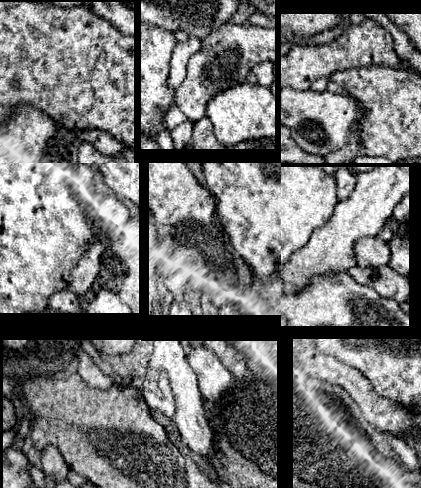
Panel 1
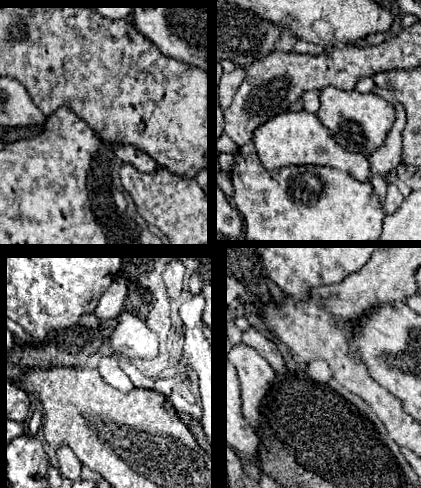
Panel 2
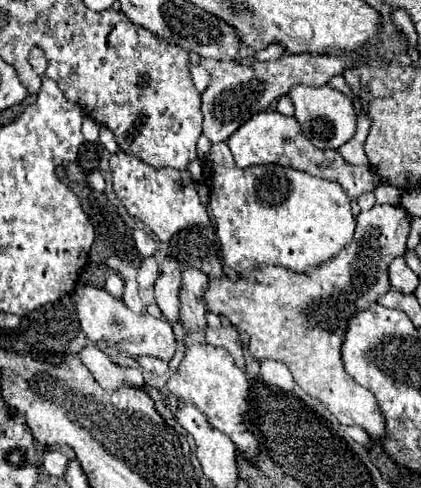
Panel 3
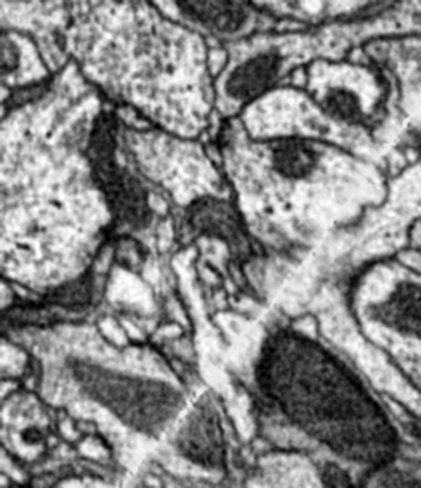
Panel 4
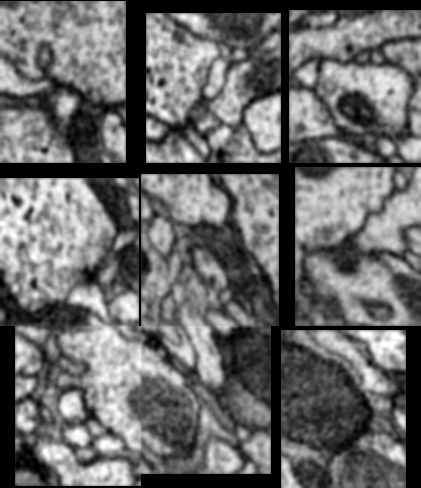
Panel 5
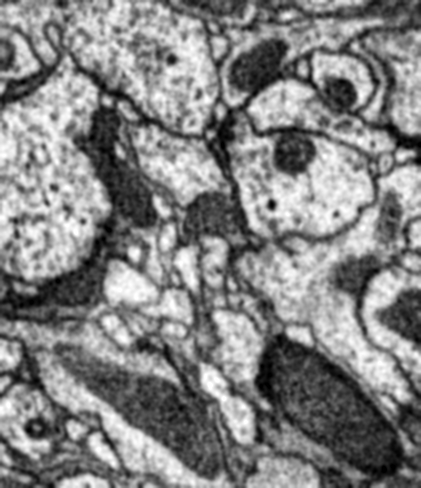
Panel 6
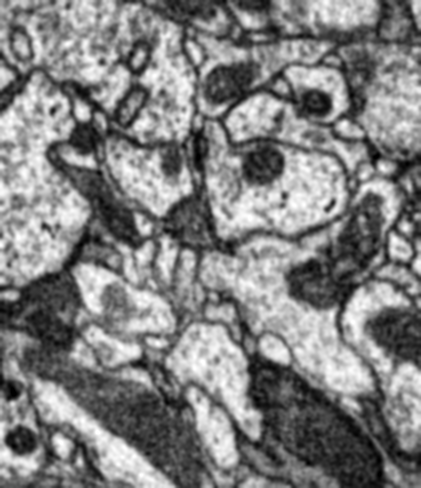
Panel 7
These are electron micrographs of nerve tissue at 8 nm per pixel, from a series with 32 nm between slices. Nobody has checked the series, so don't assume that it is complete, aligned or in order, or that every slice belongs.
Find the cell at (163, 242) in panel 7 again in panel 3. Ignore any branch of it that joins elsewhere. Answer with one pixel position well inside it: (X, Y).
(166, 288)

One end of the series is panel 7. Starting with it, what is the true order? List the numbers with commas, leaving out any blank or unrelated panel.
7, 3, 6, 4, 2, 1, 5

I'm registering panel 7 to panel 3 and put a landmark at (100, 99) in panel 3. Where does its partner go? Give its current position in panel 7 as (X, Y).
(91, 81)

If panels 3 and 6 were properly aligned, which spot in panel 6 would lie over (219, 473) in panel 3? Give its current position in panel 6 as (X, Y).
(244, 438)

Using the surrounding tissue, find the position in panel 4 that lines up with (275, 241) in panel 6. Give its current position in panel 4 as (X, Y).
(275, 245)

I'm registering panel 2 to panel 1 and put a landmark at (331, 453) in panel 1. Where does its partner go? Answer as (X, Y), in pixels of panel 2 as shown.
(347, 457)

